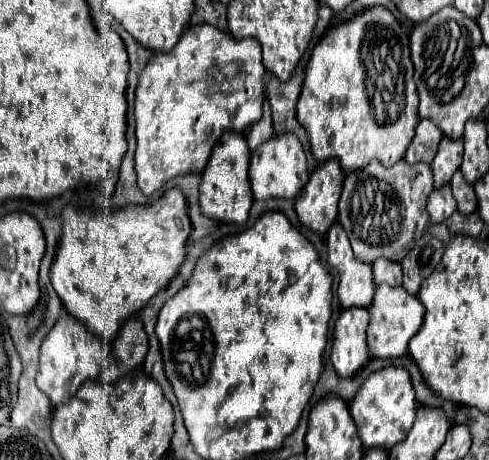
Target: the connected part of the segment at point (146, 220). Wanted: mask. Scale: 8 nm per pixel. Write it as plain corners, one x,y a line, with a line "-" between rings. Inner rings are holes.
170,188
170,190
164,192
164,196
158,198
152,206
124,206
124,208
114,210
112,216
106,216
106,214
102,214
102,212
82,212
82,210
76,210
76,208
68,206
68,208
64,210
62,218
64,218
64,234
62,234
62,240
60,240
58,256
56,256
56,260
54,260
54,264
52,264
52,270
50,270
52,286
54,286
54,290
58,292
62,304
64,304
64,308
66,308
66,312
68,312
70,316
74,316
76,320
80,320
80,322
86,326
86,330
92,332
94,336
98,336
100,340
112,342
114,336
116,336
118,330
120,330
120,320
122,320
122,324
124,324
126,318
134,316
140,308
144,308
144,306
148,304
148,300
150,300
156,292
160,292
162,288
166,288
166,286
172,282
172,278
178,274
178,268
182,266
182,260
186,258
186,240
188,240
190,230
192,230
192,224
190,224
190,218
188,218
186,198
184,198
184,194
182,194
178,188

